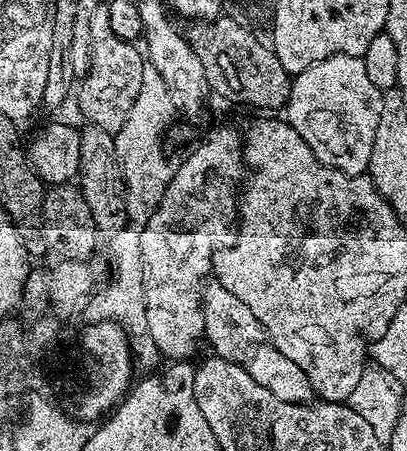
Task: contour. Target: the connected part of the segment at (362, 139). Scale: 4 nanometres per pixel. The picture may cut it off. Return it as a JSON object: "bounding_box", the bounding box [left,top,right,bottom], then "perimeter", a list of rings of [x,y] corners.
{"bounding_box":[285,54,384,176],"perimeter":[[[337,54],[333,58],[313,62],[309,70],[301,70],[301,74],[293,77],[291,93],[285,105],[285,119],[293,126],[293,130],[297,130],[297,134],[301,134],[301,138],[305,138],[309,150],[313,150],[321,163],[350,176],[361,176],[371,166],[373,138],[377,134],[377,122],[381,122],[383,93],[384,89],[373,86],[361,56]]]}

